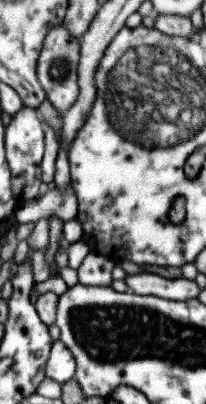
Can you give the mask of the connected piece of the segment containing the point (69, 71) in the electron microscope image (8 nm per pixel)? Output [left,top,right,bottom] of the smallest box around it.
[36,24,80,115]

